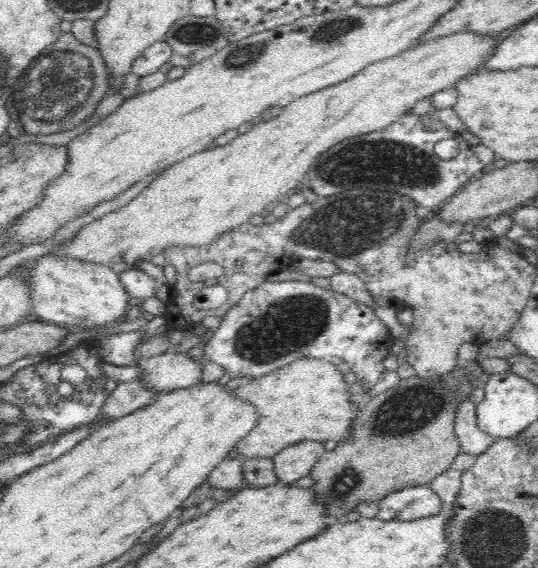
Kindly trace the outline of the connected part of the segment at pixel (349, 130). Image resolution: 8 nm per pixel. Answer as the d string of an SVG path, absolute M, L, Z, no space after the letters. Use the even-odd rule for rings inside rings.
M460 32L436 37L392 58L369 64L348 80L293 100L283 107L277 117L253 125L230 144L208 148L176 162L130 204L84 226L76 236L63 240L48 254L66 255L72 259L104 264L114 272L121 273L136 268L140 260L148 261L152 256L163 254L163 250L168 247L199 247L210 244L224 232L250 223L250 218L260 215L262 210L268 209L268 205L286 199L292 192L299 190L302 179L315 164L316 158L332 145L352 136L378 132L391 126L392 122L396 122L404 112L412 110L414 104L420 100L430 98L446 88L455 87L459 80L481 68L490 56L496 54L498 44L499 34L485 36L476 32Z

